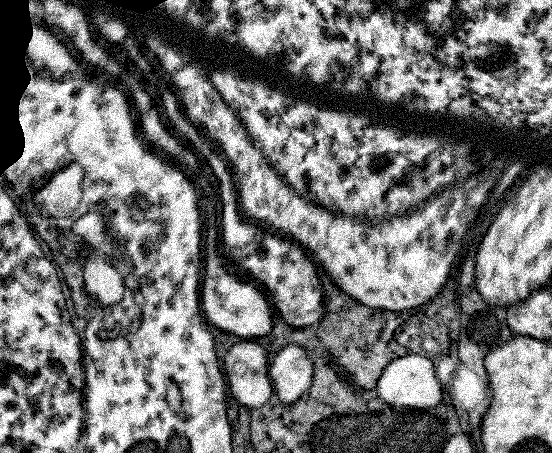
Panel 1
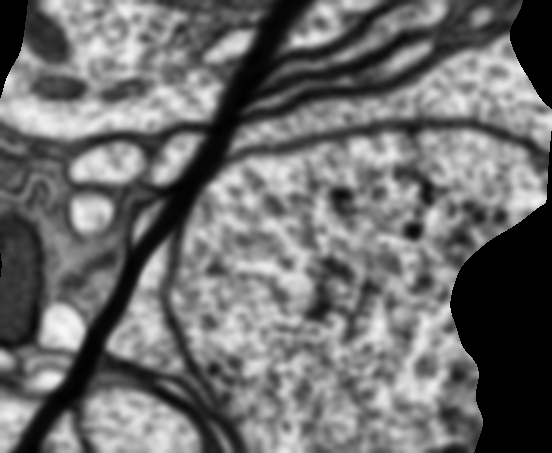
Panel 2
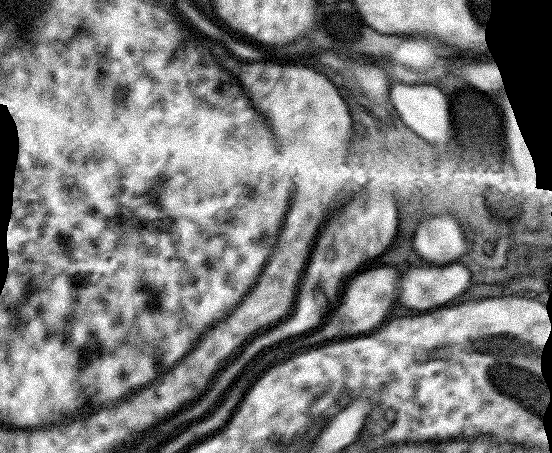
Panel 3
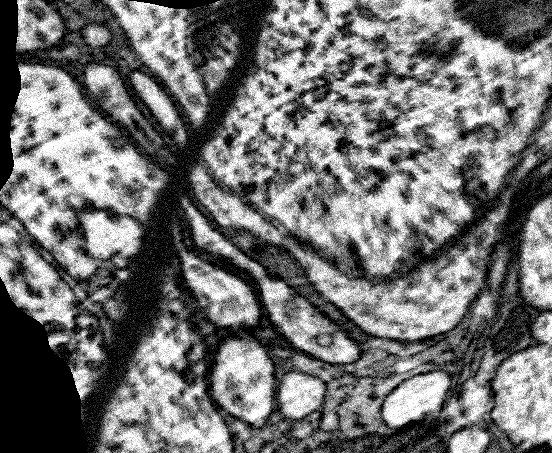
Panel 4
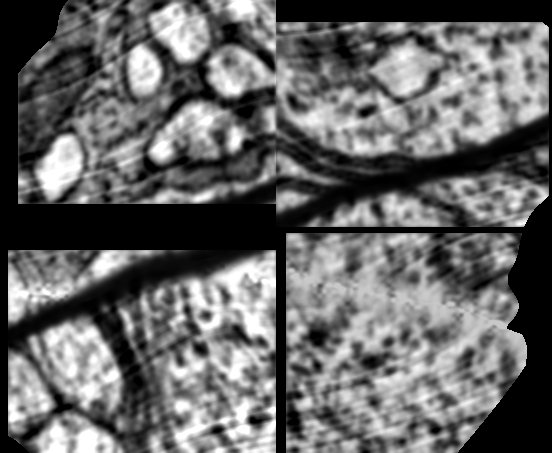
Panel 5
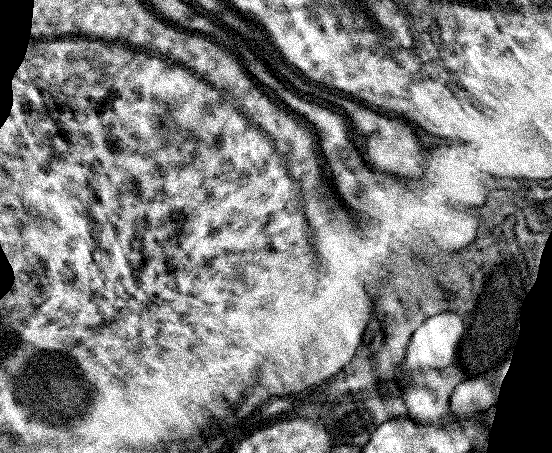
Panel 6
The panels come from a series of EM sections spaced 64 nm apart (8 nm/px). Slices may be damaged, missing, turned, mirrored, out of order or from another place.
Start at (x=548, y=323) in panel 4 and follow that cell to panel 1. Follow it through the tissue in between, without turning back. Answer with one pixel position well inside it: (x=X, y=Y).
(x=538, y=318)

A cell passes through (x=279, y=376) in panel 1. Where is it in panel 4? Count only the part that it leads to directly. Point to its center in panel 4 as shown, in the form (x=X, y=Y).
(x=299, y=395)

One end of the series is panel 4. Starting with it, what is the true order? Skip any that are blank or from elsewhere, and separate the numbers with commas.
4, 5, 6, 2, 3, 1

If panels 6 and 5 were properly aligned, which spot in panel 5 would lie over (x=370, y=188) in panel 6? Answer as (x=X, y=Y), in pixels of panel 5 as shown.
(x=216, y=123)

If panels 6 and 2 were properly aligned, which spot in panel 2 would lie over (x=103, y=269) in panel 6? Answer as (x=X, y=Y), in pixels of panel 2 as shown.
(x=390, y=348)

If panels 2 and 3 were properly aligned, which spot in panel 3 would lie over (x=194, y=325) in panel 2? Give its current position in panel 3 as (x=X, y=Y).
(x=244, y=127)

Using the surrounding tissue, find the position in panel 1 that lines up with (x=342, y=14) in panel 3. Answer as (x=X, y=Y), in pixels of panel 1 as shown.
(x=496, y=327)

